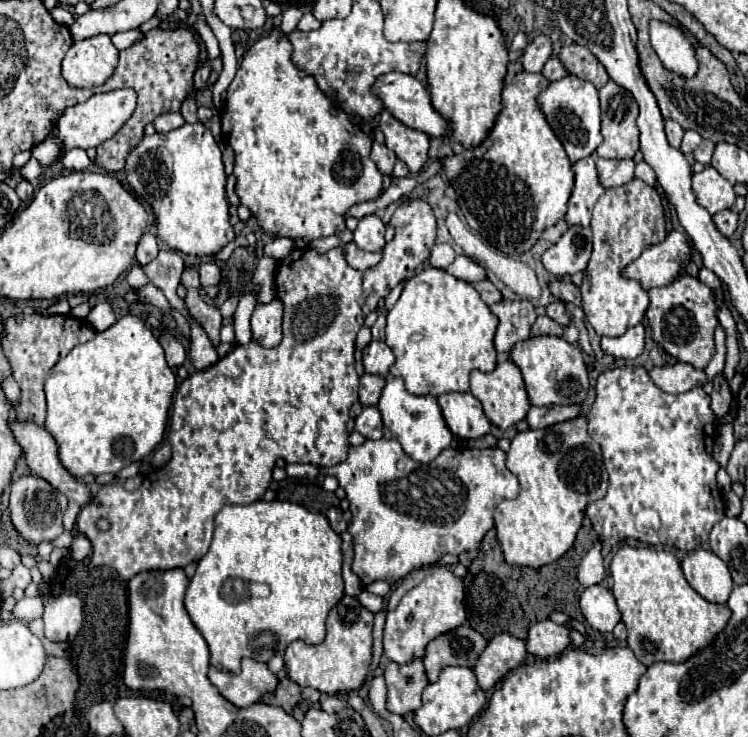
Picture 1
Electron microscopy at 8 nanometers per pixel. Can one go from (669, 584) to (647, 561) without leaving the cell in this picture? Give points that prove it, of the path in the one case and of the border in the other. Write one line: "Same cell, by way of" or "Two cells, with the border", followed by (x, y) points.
Same cell, by way of (655, 575)

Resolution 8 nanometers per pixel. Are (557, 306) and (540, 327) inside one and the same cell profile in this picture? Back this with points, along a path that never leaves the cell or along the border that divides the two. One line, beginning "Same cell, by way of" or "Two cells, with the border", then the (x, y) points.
Two cells, with the border (546, 315), (549, 316), (549, 318), (552, 318), (555, 322), (557, 322), (557, 324), (560, 324), (564, 327)

